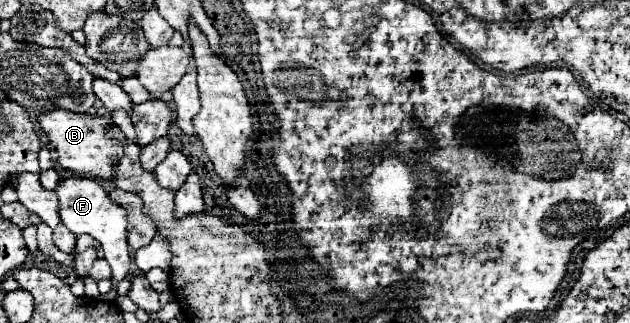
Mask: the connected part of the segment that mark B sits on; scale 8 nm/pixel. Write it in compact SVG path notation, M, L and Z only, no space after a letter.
M48 110L38 112L36 120L40 122L40 132L48 136L50 146L58 152L58 162L62 168L78 172L80 176L114 180L114 160L118 160L122 154L124 132L118 126L110 124L108 116L88 116L70 110Z

